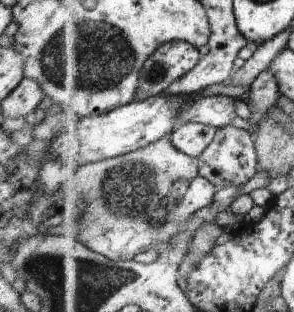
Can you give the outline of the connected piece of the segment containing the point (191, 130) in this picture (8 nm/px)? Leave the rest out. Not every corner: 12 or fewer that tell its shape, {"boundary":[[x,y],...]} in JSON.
{"boundary":[[185,123],[170,138],[181,152],[198,158],[217,127]]}

